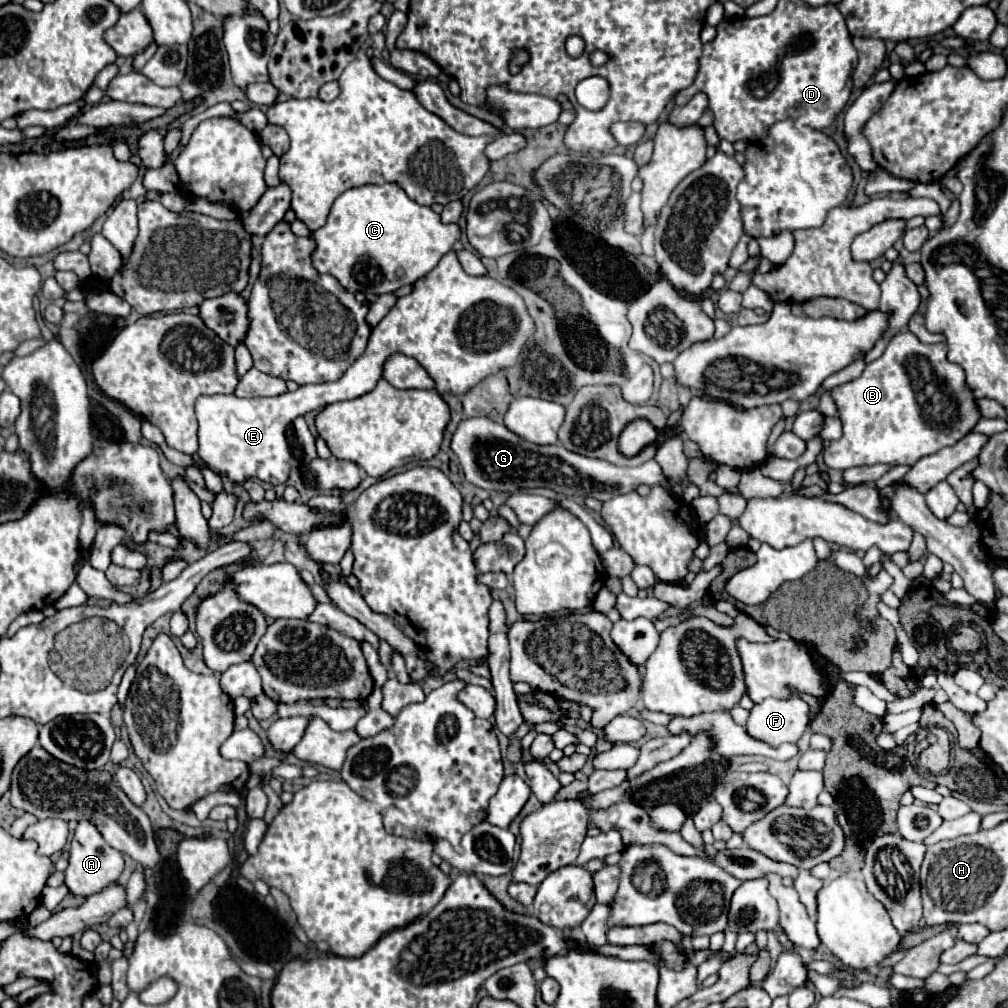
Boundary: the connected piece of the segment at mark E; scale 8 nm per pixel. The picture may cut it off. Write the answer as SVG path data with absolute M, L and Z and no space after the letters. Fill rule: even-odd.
M455 251L441 257L437 267L425 277L419 277L411 287L411 293L399 297L383 321L371 331L365 353L341 379L323 385L303 385L293 393L287 391L277 397L239 399L235 395L201 395L195 403L201 461L239 483L247 477L273 485L285 483L291 465L285 427L299 415L369 393L379 381L385 359L395 351L417 359L435 381L433 389L439 395L461 395L485 377L513 367L523 345L535 333L535 321L527 313L523 299L491 277L467 275ZM461 335L467 335L467 347Z

